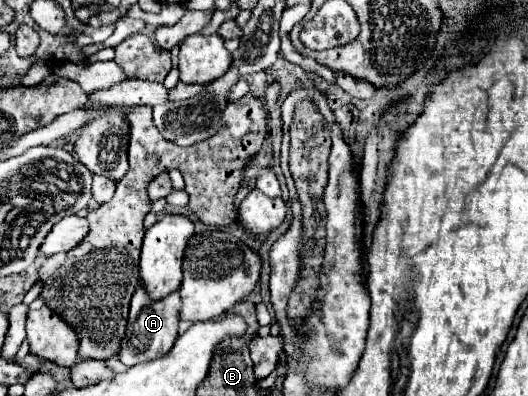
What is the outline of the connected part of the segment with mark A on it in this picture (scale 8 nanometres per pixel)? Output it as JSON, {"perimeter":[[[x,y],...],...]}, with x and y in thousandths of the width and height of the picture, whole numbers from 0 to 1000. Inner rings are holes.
{"perimeter":[[[267,717],[252,753],[248,753],[248,788],[244,788],[244,818],[241,818],[241,838],[237,838],[237,859],[229,864],[229,884],[222,894],[222,904],[237,919],[237,924],[252,924],[275,909],[290,909],[301,904],[309,894],[316,894],[335,854],[335,813],[339,813],[339,778],[343,778],[343,753],[339,737],[324,737],[320,747],[305,753],[305,758],[286,758],[275,722]]]}

